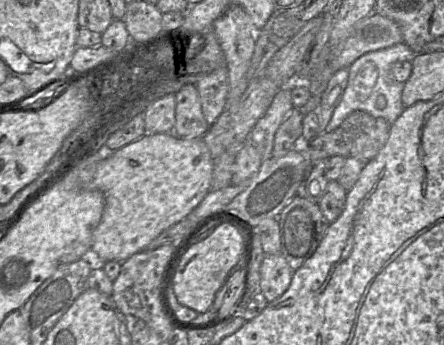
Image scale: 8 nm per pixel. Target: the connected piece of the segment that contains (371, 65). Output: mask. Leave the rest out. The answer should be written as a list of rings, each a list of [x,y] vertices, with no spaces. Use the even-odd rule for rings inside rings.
[[[401,42],[385,49],[366,53],[359,57],[349,67],[348,83],[342,100],[335,108],[325,131],[334,131],[352,112],[357,110],[364,111],[375,118],[383,118],[392,125],[406,108],[401,100],[401,94],[405,83],[398,82],[393,77],[391,68],[396,62],[412,62],[416,56],[417,54],[404,42]],[[380,95],[386,98],[386,107],[384,109],[378,109],[376,106],[376,100]]]

